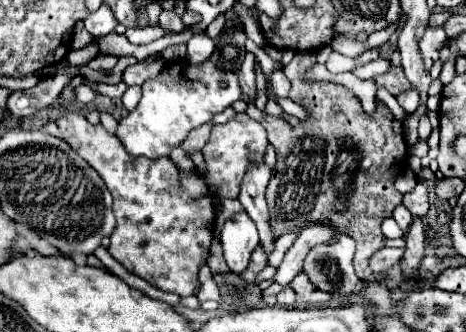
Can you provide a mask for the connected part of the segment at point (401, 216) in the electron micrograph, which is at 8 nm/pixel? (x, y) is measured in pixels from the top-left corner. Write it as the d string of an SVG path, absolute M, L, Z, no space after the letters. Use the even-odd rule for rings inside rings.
M398 205L396 209L394 209L394 213L392 213L392 217L396 219L396 223L400 225L400 229L402 231L408 231L408 227L410 227L410 223L414 221L414 217L410 215L410 211L404 207L404 205Z

